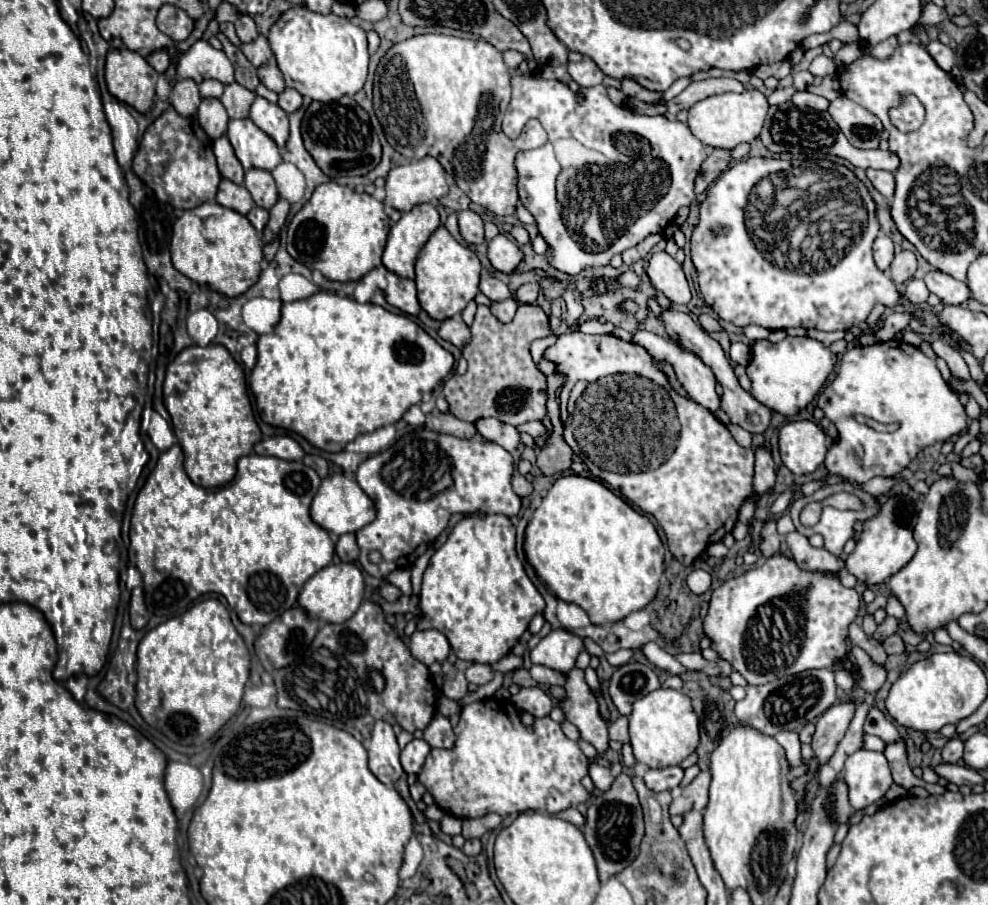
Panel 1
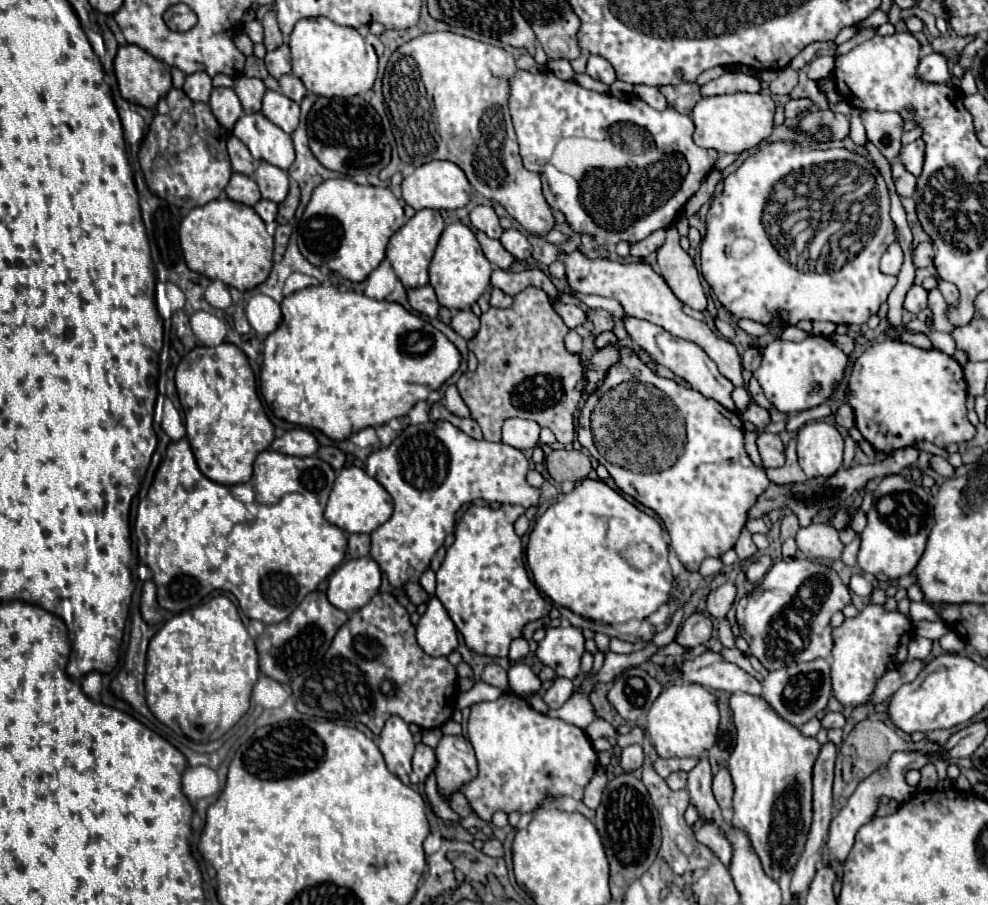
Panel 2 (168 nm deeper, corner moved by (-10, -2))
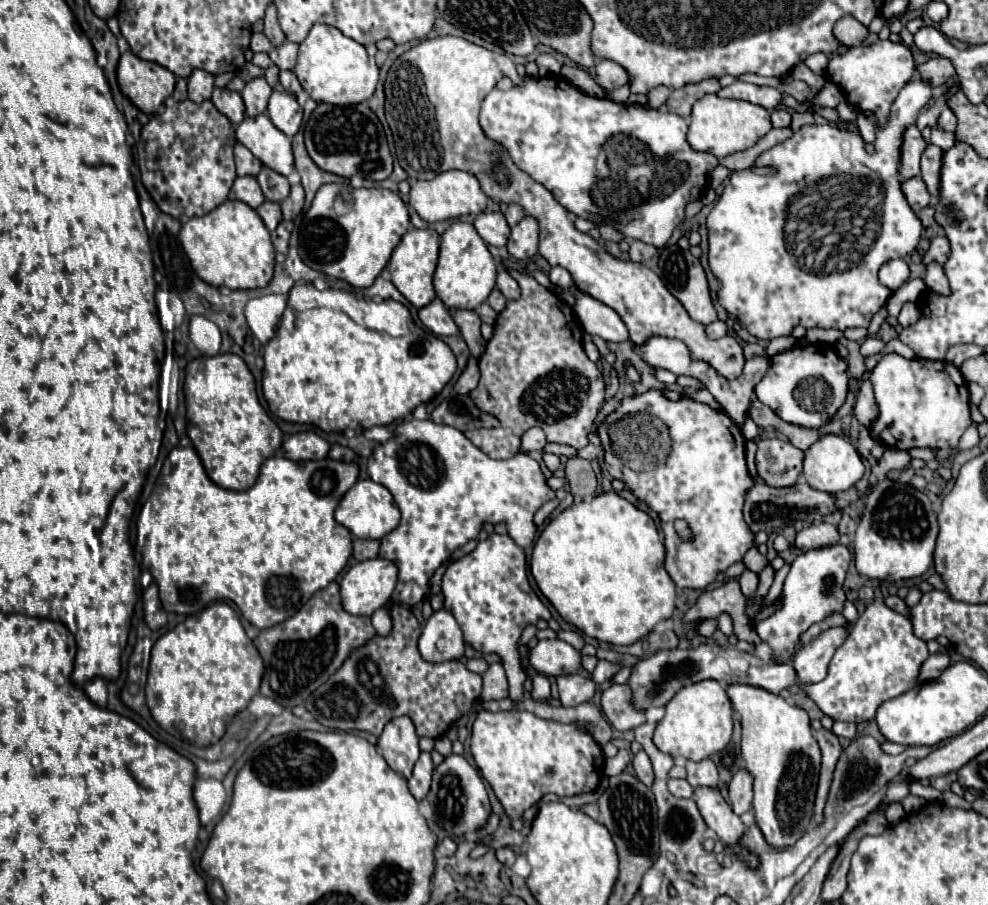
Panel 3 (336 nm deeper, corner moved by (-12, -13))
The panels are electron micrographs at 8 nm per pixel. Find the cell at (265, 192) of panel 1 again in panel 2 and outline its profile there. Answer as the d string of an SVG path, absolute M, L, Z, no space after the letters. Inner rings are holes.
M261 162L257 172L253 174L259 190L261 190L261 196L265 200L271 200L275 204L283 202L287 192L289 192L289 176L285 170L277 168L277 166L271 166L267 162Z

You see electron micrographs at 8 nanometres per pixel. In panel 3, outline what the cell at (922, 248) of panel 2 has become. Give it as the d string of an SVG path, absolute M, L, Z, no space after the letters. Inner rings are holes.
M937 235L933 241L931 241L931 247L929 251L925 253L925 263L929 261L937 261L937 263L945 263L945 259L949 257L949 239L945 239L945 235Z

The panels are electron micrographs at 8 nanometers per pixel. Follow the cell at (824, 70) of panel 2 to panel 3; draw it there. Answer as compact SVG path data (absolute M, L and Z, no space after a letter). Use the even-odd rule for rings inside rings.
M813 53L813 55L809 55L809 57L805 59L805 65L807 65L813 73L817 73L817 75L825 75L825 71L827 71L827 61L829 61L829 57L827 57L825 53Z

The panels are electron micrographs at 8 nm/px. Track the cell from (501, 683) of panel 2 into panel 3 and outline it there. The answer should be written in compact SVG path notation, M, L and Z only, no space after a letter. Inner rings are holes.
M501 663L489 665L489 669L483 673L483 699L505 699L509 695L509 683L505 677L505 669Z

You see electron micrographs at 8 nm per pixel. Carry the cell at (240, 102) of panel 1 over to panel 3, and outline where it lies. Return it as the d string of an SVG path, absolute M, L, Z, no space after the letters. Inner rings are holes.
M255 77L251 79L245 89L241 91L241 97L245 101L245 113L249 117L255 117L259 113L265 113L267 111L267 101L269 101L269 95L271 95L271 87L267 85L265 77Z

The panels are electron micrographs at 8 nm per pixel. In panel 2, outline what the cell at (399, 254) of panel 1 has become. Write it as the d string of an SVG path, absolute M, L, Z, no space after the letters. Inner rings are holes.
M423 208L391 238L389 248L387 248L387 258L393 264L393 270L405 288L419 288L429 282L427 268L429 268L429 262L433 258L433 252L435 252L435 246L437 246L437 240L443 228L445 224L443 224L439 210Z

